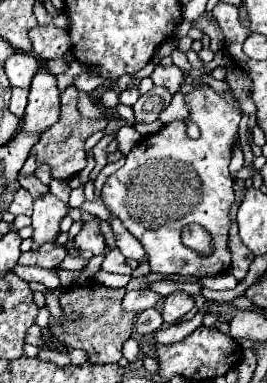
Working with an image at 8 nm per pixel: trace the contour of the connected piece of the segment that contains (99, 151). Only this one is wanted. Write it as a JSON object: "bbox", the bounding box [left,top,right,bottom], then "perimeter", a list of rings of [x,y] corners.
{"bbox":[93,135,115,177],"perimeter":[[[105,135],[105,137],[93,147],[93,157],[95,157],[95,163],[97,163],[95,169],[93,169],[93,177],[107,165],[107,151],[105,151],[105,149],[107,149],[107,145],[109,145],[113,139],[115,139],[115,135]]]}

